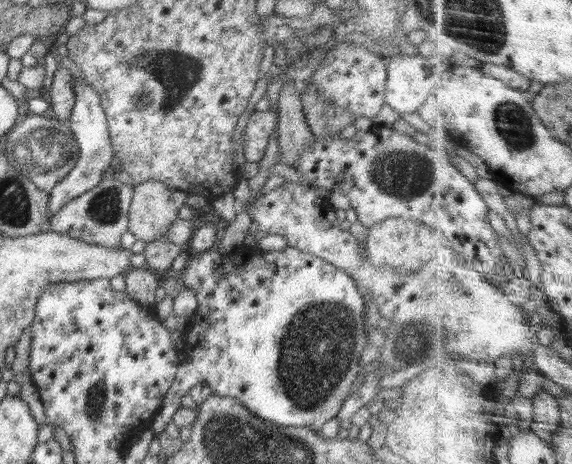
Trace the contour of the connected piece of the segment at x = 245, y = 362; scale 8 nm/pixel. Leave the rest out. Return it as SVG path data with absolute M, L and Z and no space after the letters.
M245 245L239 246L233 252L222 252L221 248L216 246L204 252L190 252L186 268L180 274L182 284L190 287L196 293L198 304L194 314L187 319L184 330L182 351L186 354L187 359L183 364L178 365L174 382L164 395L158 412L152 418L150 429L154 432L155 437L161 435L162 429L165 429L165 426L172 421L173 414L180 408L181 397L199 383L208 385L214 395L229 396L240 400L253 415L274 423L274 425L308 427L317 432L321 430L326 421L338 416L343 402L353 391L353 381L360 371L361 352L368 344L368 327L365 322L367 299L350 275L347 275L342 269L337 269L332 263L295 247L287 246L281 250L264 251L255 246Z

